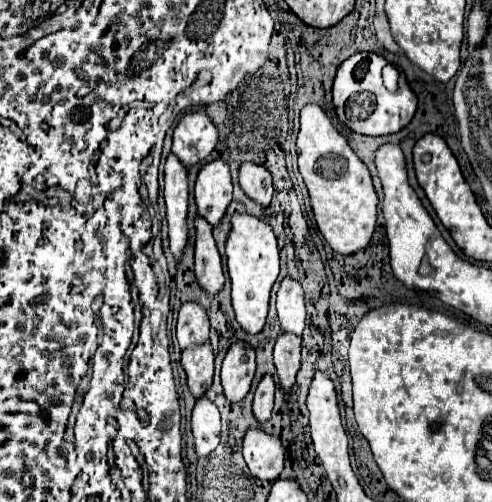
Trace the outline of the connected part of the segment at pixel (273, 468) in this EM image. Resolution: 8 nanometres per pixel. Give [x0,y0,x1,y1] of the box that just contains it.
[242,430,284,482]

